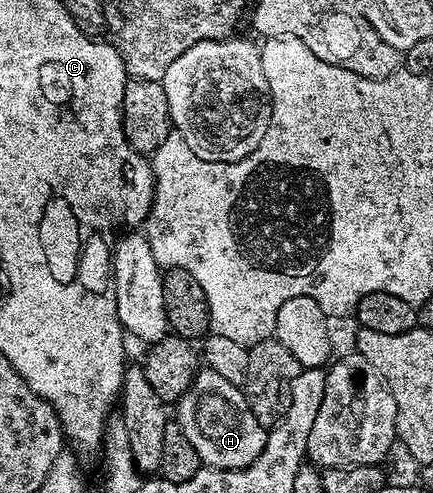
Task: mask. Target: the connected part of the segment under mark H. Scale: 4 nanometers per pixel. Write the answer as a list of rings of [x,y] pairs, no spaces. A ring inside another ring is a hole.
[[[206,366],[197,371],[191,388],[175,401],[174,420],[180,425],[182,434],[186,434],[190,446],[198,450],[201,465],[210,468],[248,468],[250,462],[262,454],[262,446],[266,446],[268,432],[265,425],[254,418],[243,387],[226,382],[226,378],[214,374],[214,370]]]

